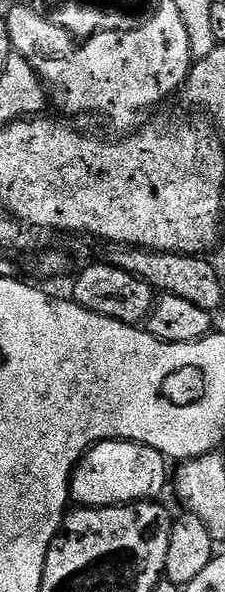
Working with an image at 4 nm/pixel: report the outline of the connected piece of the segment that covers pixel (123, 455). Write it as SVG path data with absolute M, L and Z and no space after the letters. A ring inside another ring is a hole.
M112 438L94 444L79 465L75 467L75 473L71 476L71 500L76 505L84 508L114 508L124 504L138 504L140 500L154 501L163 492L163 487L168 487L169 472L167 476L169 461L166 456L156 448L150 448L139 444L134 438Z

